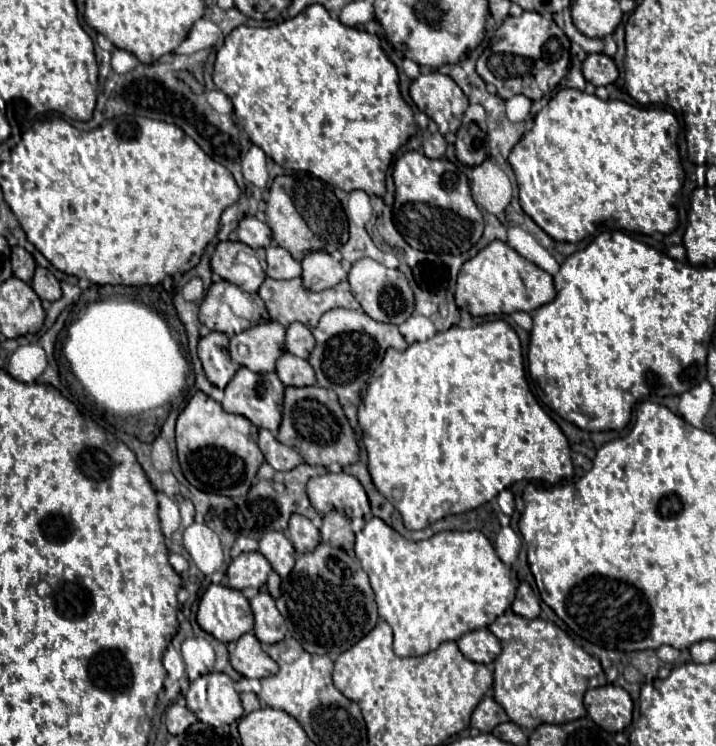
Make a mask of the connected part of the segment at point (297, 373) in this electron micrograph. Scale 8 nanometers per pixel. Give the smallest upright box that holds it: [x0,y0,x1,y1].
[277,353,315,387]

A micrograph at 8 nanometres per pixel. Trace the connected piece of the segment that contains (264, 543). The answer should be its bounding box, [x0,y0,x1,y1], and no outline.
[259,531,295,577]

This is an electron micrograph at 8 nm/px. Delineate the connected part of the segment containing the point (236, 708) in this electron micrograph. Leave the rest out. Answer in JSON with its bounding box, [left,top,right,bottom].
[185,671,243,727]

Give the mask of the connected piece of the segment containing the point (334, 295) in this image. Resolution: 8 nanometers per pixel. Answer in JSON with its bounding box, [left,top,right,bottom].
[257,277,361,329]

